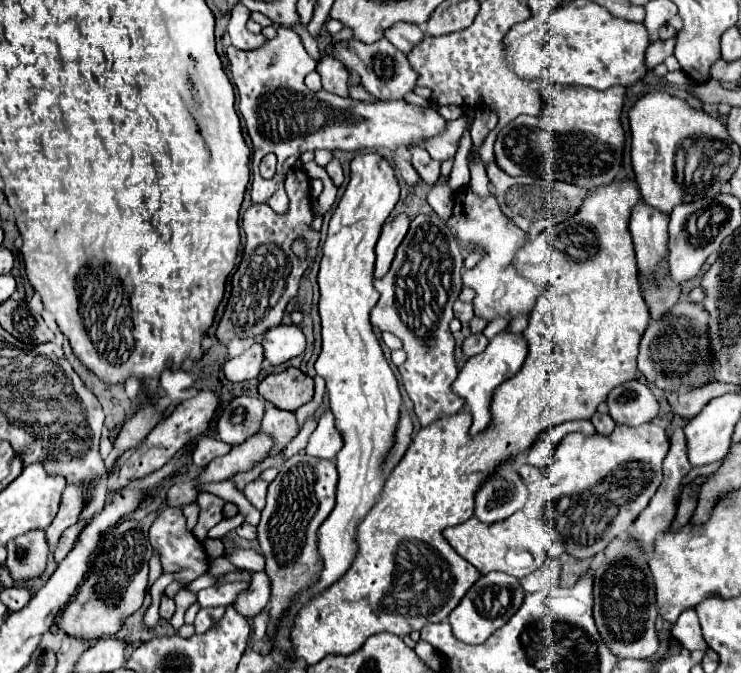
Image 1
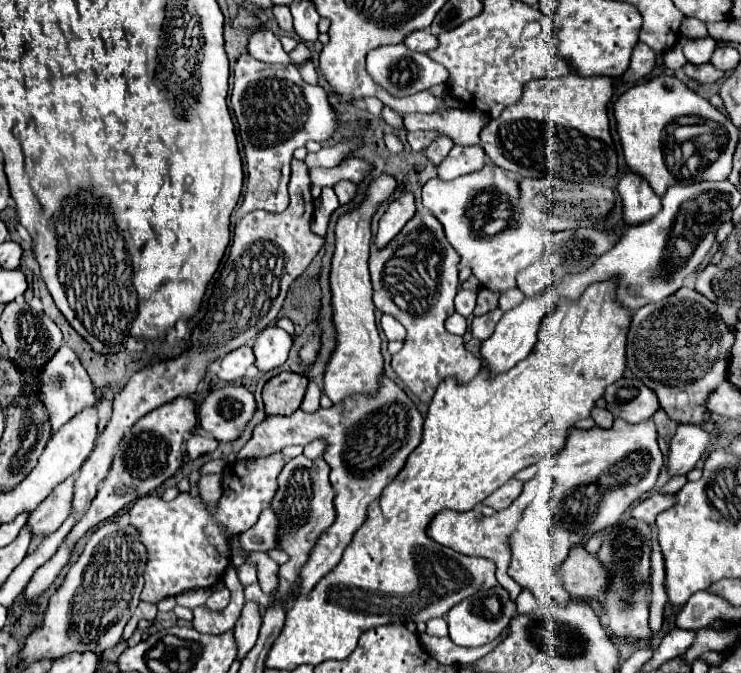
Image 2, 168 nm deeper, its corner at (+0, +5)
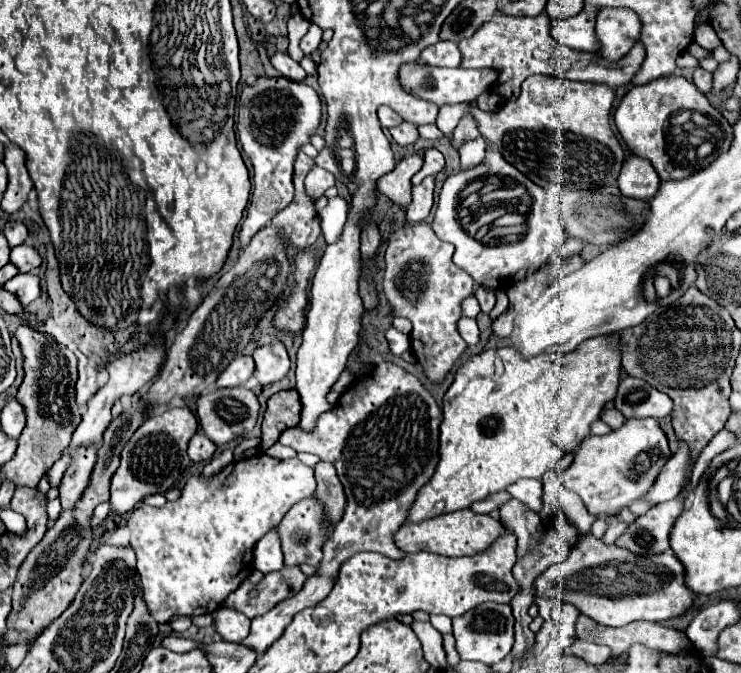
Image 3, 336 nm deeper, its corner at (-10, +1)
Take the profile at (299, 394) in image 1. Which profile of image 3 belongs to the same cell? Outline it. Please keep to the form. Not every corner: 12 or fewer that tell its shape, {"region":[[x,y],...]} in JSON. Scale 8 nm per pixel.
{"region":[[296,389],[268,399],[262,441],[246,451],[266,453],[284,429],[300,423],[302,405]]}

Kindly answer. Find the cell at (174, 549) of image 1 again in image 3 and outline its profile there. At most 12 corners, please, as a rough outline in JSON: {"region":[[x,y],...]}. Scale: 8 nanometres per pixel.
{"region":[[266,453],[128,519],[158,623],[206,615],[316,489]]}

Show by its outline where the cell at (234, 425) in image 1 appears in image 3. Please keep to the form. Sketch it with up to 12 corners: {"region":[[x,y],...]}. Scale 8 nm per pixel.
{"region":[[244,387],[200,395],[200,427],[218,447],[254,429],[260,403]]}

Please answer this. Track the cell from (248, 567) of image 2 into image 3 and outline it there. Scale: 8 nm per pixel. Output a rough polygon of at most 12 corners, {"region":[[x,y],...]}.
{"region":[[276,529],[254,549],[256,569],[280,571],[284,557]]}

